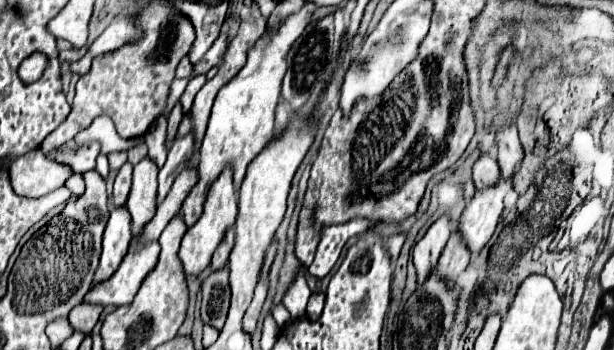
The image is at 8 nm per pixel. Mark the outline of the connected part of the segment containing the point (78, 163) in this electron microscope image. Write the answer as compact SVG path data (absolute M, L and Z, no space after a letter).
M98 144L98 152L88 152L88 158L82 158L86 152L82 154L60 154L56 160L64 166L68 166L74 174L84 174L94 170L96 166L96 156L100 154L100 144Z

